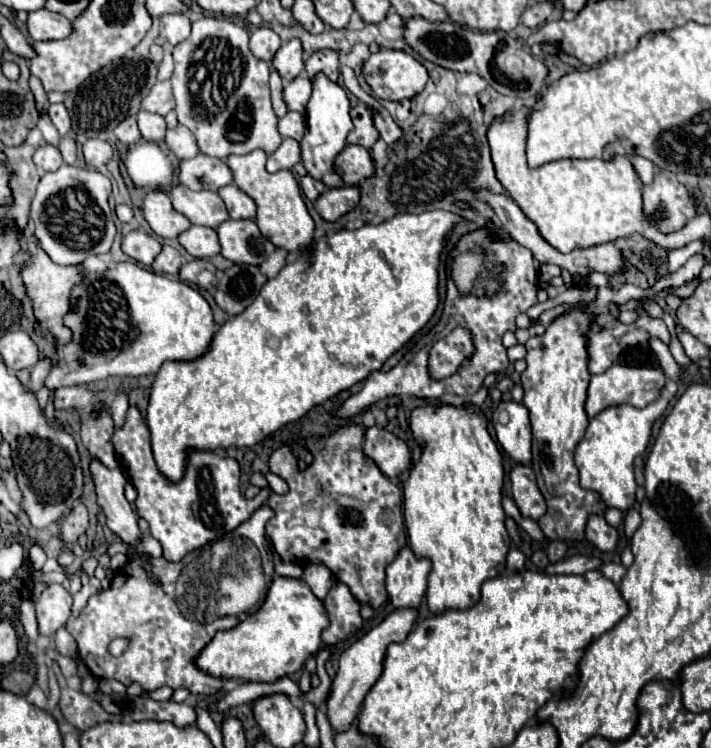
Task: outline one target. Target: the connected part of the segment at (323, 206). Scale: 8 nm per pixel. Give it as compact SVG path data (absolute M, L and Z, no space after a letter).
M341 187L341 189L327 189L317 201L315 209L325 221L337 221L345 213L353 211L359 203L359 189L357 187Z

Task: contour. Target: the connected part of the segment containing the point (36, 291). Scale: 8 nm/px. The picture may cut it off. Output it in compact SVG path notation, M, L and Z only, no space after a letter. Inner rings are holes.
M39 247L37 249L37 255L31 255L29 249L27 249L27 259L33 261L33 265L27 265L23 269L23 281L25 281L25 287L27 287L27 295L33 299L33 307L35 307L35 317L41 325L43 331L47 331L51 337L57 337L57 345L65 345L71 341L71 331L63 325L63 315L65 311L71 309L71 289L81 283L81 273L79 273L79 267L63 267L63 265L57 265L49 259L49 255Z

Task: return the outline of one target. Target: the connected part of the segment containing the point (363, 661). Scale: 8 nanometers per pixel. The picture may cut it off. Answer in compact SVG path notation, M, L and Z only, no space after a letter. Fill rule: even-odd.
M397 609L385 621L381 621L377 627L373 627L369 633L365 633L359 641L355 641L351 647L347 647L343 651L343 655L339 659L339 671L333 679L333 687L331 687L331 693L327 699L327 717L331 721L333 731L345 731L351 725L365 695L369 693L373 683L381 677L387 647L391 643L401 643L409 635L411 627L415 625L415 619L417 619L415 609Z

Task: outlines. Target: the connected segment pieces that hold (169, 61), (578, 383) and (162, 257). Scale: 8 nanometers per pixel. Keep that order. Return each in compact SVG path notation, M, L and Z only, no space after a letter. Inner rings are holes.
M165 43L165 45L163 45L163 51L165 51L165 55L163 55L163 61L161 61L161 65L159 65L159 75L157 75L159 81L169 79L171 73L173 73L173 57L171 57L173 47L171 47L169 43Z
M581 309L571 311L553 321L547 331L527 341L527 369L521 373L525 389L523 403L531 413L533 425L533 461L537 486L547 501L547 513L539 517L539 527L547 539L575 539L585 537L585 523L591 513L601 513L601 499L597 493L579 485L573 453L581 443L589 417L585 413L589 371L585 333L593 317Z
M169 245L163 247L163 251L157 255L157 259L153 261L153 271L155 273L163 273L163 275L177 275L181 269L181 253Z

